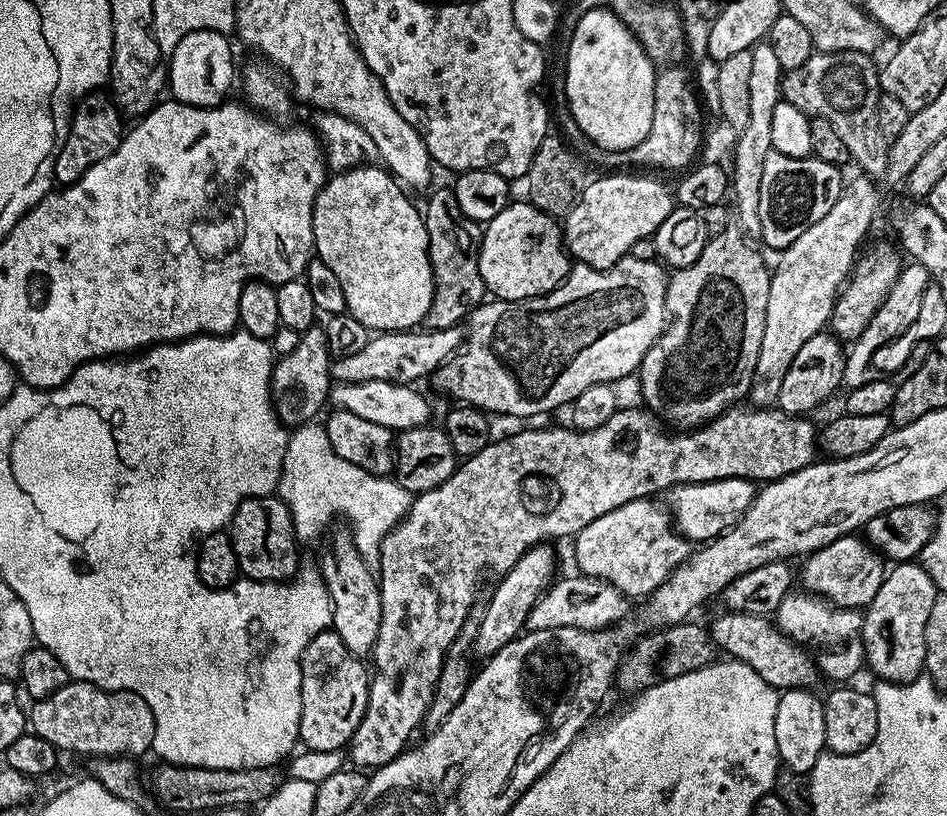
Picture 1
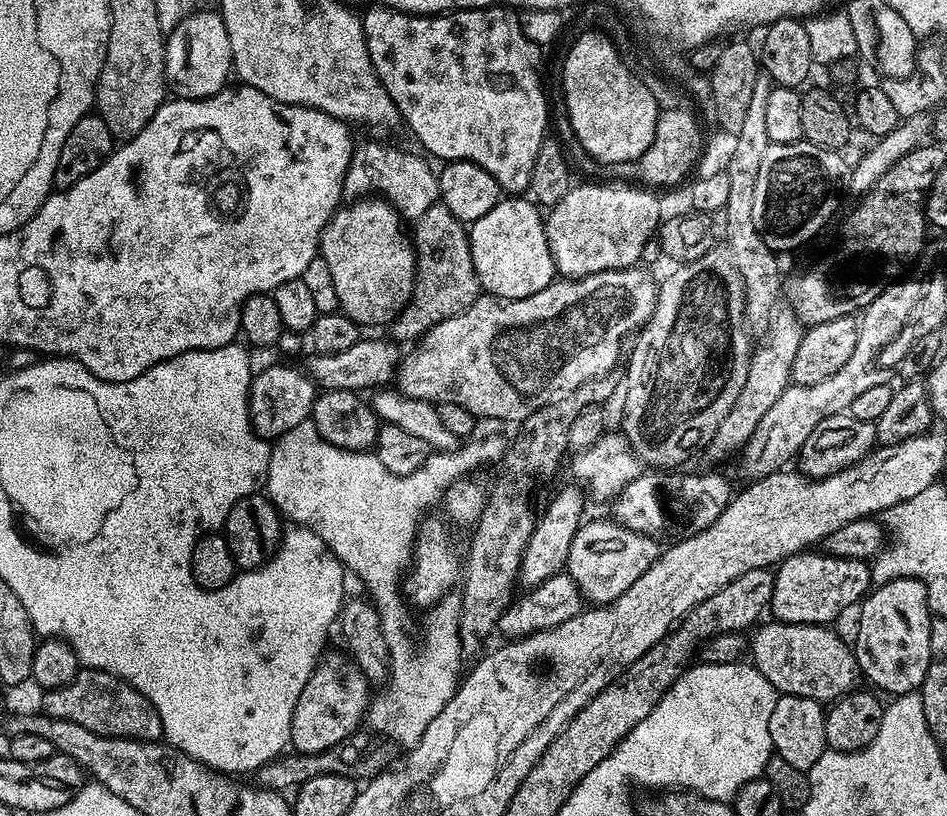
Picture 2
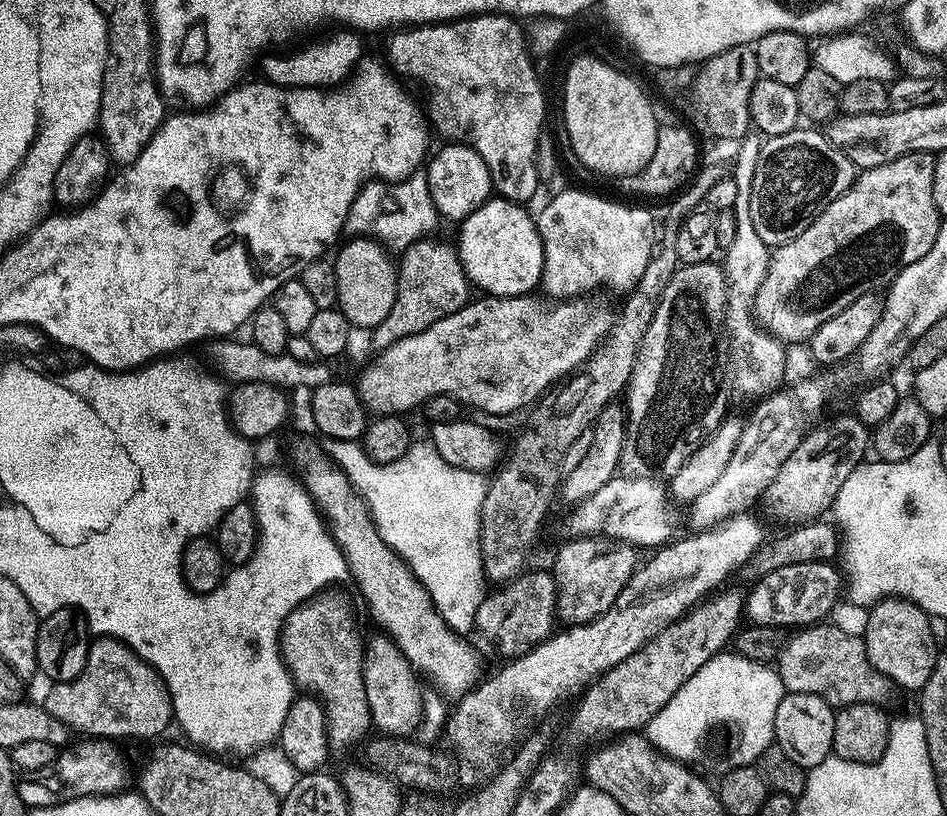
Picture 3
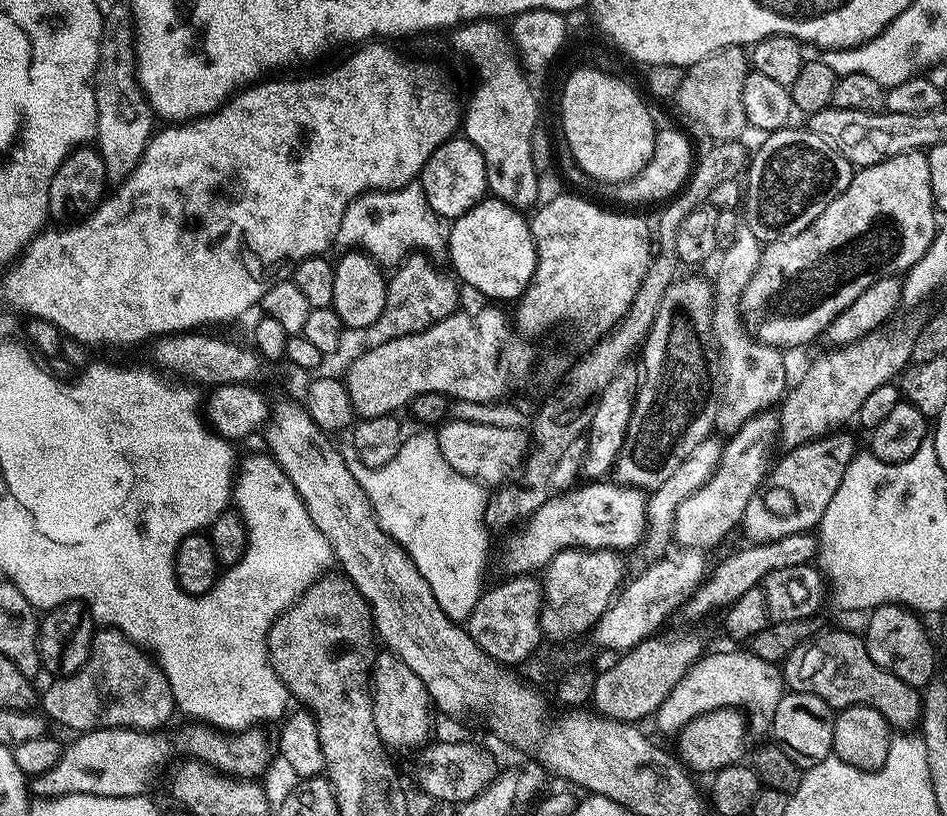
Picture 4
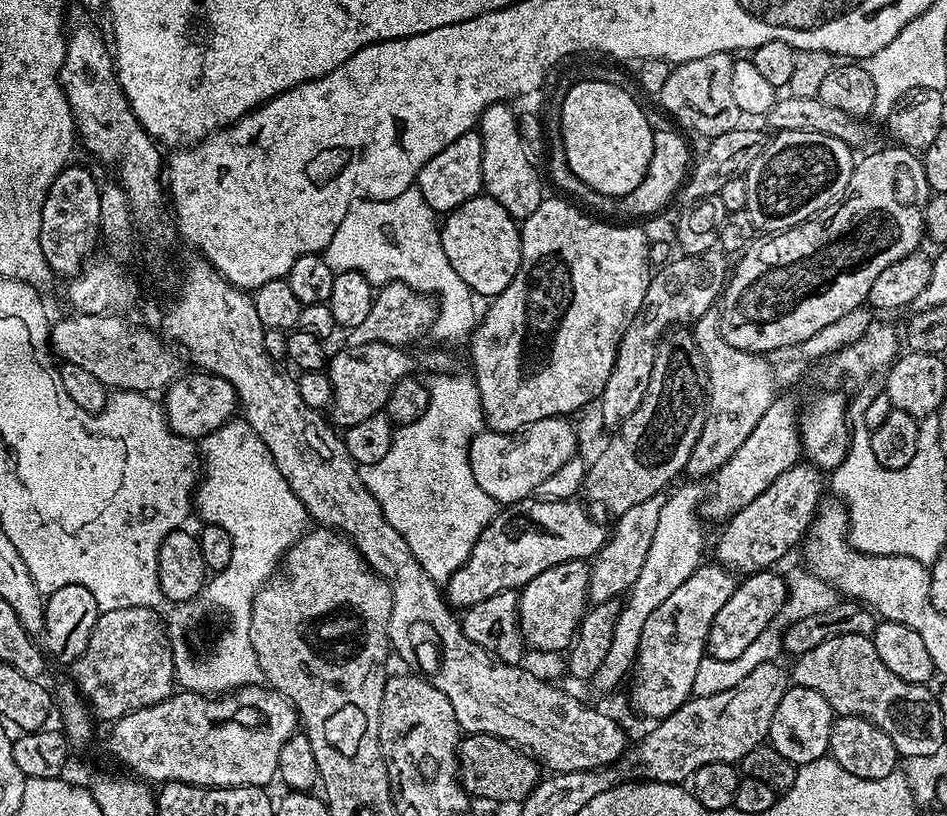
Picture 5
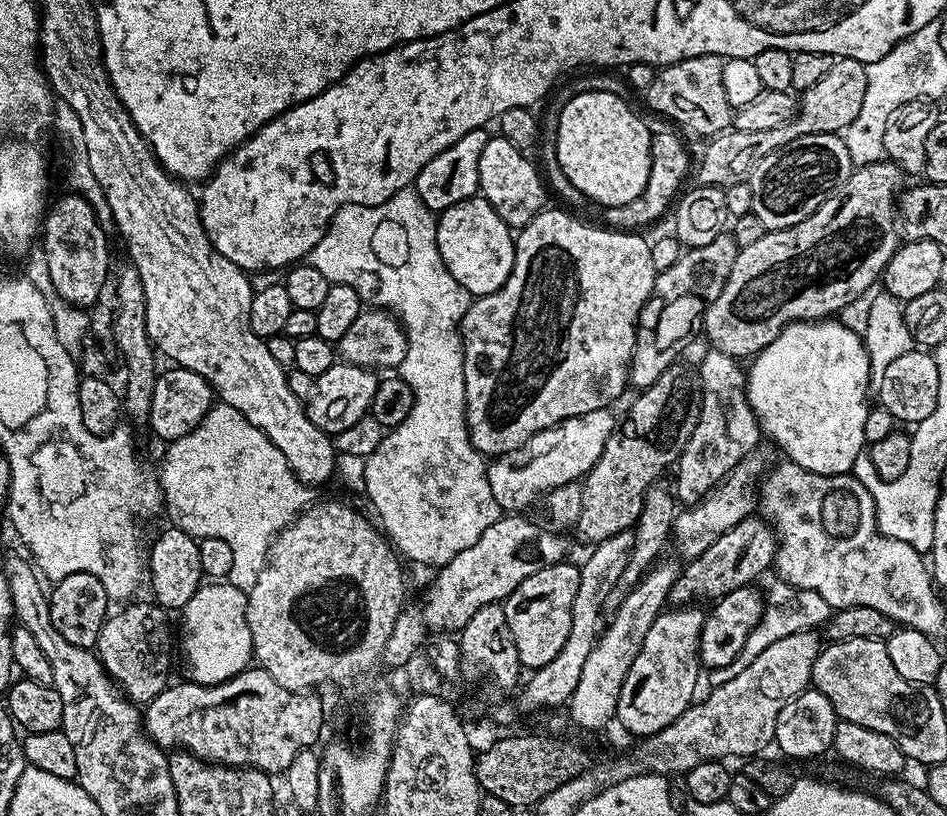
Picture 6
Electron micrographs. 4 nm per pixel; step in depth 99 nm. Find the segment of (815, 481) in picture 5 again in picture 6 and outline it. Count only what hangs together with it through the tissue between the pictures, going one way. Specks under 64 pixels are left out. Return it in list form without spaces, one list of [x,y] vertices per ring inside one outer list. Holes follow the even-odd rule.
[[[749,518],[738,522],[738,526],[734,526],[734,530],[726,530],[726,534],[722,534],[722,538],[718,538],[710,550],[687,561],[684,568],[679,569],[674,586],[670,586],[668,604],[688,606],[693,602],[704,602],[700,600],[715,602],[734,590],[755,585],[773,567],[777,543],[776,533],[769,521]]]

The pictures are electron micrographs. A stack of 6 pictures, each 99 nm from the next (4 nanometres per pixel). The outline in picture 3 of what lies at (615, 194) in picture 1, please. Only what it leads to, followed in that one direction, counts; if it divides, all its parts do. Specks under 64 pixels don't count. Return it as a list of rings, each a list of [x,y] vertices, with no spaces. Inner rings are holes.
[[[568,188],[565,192],[560,192],[544,209],[540,216],[535,217],[536,229],[540,231],[540,236],[544,239],[544,274],[542,277],[542,288],[549,292],[547,295],[552,298],[571,298],[577,294],[587,293],[589,290],[596,290],[599,284],[605,284],[608,288],[624,288],[631,290],[636,287],[636,283],[642,278],[646,266],[652,260],[654,243],[652,244],[652,216],[644,208],[639,208],[639,203],[624,202],[628,204],[619,204],[616,200],[607,200],[604,196],[595,196],[592,192],[579,192],[576,188]]]

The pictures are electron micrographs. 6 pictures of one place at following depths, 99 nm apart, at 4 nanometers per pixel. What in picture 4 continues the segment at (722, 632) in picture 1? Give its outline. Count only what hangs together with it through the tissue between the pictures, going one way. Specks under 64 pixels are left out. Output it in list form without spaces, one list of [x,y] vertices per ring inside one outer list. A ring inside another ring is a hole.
[[[821,631],[782,661],[782,675],[791,691],[821,696],[833,710],[865,704],[878,710],[893,730],[912,730],[921,723],[921,693],[902,678],[882,670],[870,658],[859,635]]]

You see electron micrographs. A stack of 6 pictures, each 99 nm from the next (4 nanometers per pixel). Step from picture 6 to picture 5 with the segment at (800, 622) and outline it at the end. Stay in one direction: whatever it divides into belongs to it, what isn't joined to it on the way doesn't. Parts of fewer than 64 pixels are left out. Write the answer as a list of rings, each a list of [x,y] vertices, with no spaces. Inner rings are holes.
[[[803,571],[787,573],[788,601],[784,603],[782,610],[778,610],[778,614],[772,620],[772,625],[766,630],[762,630],[762,634],[758,634],[758,638],[754,638],[754,642],[750,642],[750,646],[746,646],[746,651],[743,654],[738,654],[738,658],[730,658],[729,660],[706,658],[700,663],[698,674],[694,676],[692,696],[709,696],[710,694],[718,694],[722,690],[730,690],[730,686],[738,686],[738,682],[742,682],[742,678],[746,678],[746,674],[750,674],[750,670],[775,661],[776,655],[781,655],[782,633],[791,624],[802,618],[810,618],[810,614],[822,614],[822,610],[830,610],[830,606],[838,603],[838,593],[831,584],[826,583],[820,576],[813,576],[811,571]]]

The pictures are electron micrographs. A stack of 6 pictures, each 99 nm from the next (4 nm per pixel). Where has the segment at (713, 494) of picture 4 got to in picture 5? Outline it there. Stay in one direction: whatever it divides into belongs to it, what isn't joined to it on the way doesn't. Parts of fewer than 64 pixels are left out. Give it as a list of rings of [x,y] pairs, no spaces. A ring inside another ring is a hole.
[[[696,482],[687,483],[682,485],[672,497],[669,495],[665,499],[662,514],[658,514],[658,526],[654,529],[654,542],[650,542],[650,554],[646,554],[646,562],[642,565],[642,574],[638,574],[634,586],[623,601],[620,617],[617,625],[614,626],[614,638],[610,650],[606,653],[606,660],[590,679],[591,686],[593,685],[600,692],[614,691],[623,682],[624,675],[627,672],[629,675],[633,671],[636,655],[642,642],[642,626],[646,626],[646,618],[650,618],[650,614],[654,614],[654,610],[658,610],[658,606],[662,606],[662,602],[666,602],[666,598],[670,598],[670,594],[674,594],[674,590],[678,590],[678,586],[682,586],[682,582],[686,582],[686,578],[690,578],[690,574],[694,574],[694,570],[699,568],[705,559],[703,528],[705,525],[702,523],[702,516],[698,511],[702,504],[701,485]]]

